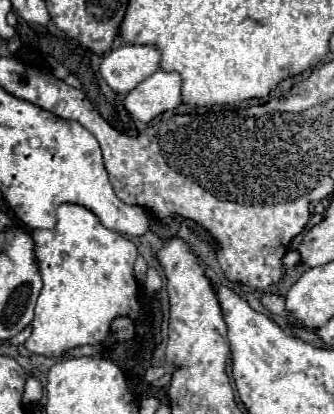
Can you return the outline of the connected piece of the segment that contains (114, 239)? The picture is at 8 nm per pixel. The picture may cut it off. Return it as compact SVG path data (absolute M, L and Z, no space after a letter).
M64 203L56 209L56 227L54 229L36 229L32 231L32 237L36 241L36 251L38 251L38 265L40 265L40 275L44 281L42 293L36 303L36 315L32 321L32 333L26 339L24 347L30 353L40 353L46 357L64 357L70 347L76 345L88 345L88 343L98 343L106 339L110 331L110 323L120 317L120 315L130 315L140 311L138 303L138 285L132 273L134 259L138 255L136 245L126 239L124 235L106 229L98 217L88 211L82 205L72 205Z

